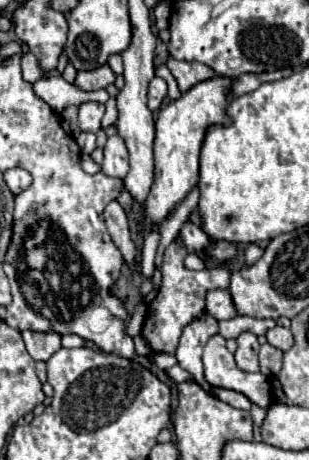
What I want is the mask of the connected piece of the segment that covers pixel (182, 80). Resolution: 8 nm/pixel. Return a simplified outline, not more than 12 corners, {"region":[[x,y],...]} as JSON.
{"region":[[177,61],[167,65],[181,93],[193,85],[217,77],[203,63]]}

